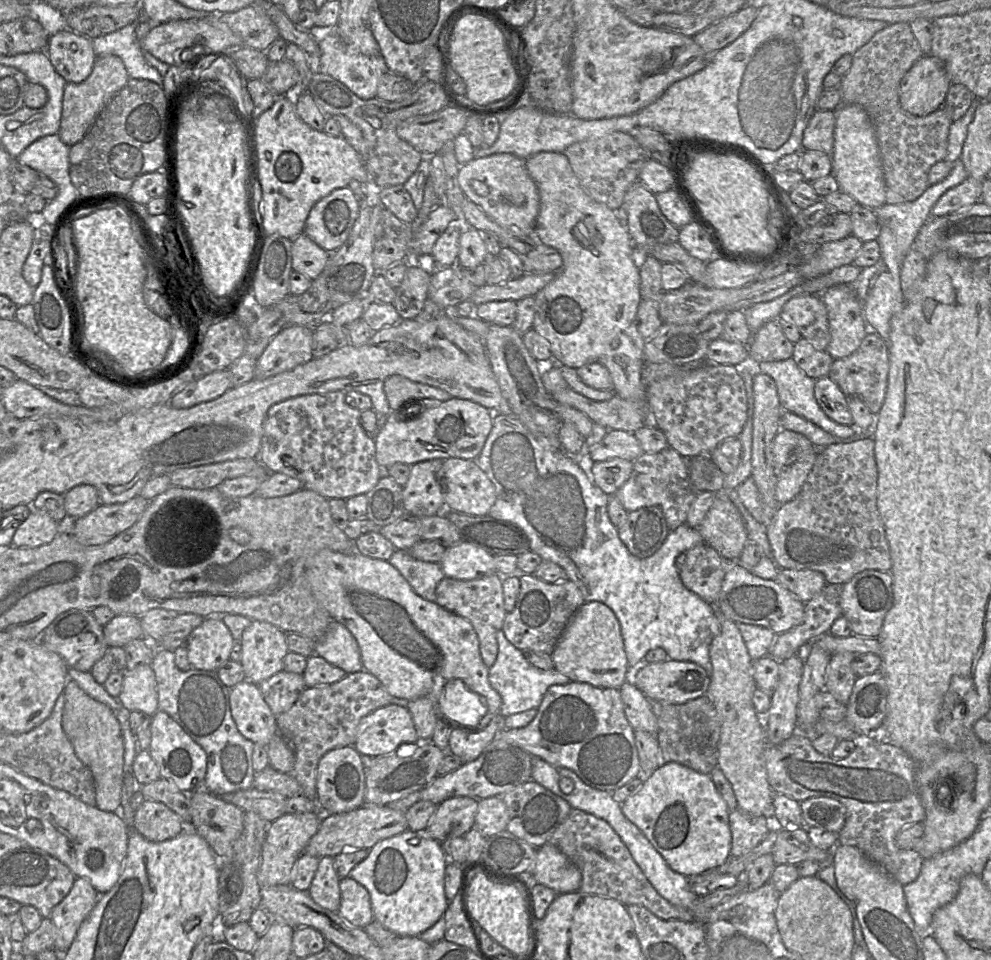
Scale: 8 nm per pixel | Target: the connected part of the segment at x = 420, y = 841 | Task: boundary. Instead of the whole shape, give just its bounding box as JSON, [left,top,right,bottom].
[349,830,449,936]

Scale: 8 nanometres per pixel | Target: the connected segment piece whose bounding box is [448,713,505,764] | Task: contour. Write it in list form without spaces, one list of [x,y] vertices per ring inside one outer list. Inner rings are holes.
[[[499,713],[482,730],[451,728],[448,752],[457,756],[463,764],[474,761],[496,738],[498,732],[504,729],[504,719]]]

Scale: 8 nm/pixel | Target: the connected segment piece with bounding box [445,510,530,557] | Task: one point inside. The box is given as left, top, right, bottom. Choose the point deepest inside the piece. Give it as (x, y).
(498, 538)

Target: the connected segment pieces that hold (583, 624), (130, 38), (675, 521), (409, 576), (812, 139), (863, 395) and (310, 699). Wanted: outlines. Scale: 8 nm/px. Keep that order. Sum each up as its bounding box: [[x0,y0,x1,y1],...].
[[551,602,637,689],[92,11,163,88],[613,447,695,532],[388,549,445,602],[802,110,835,155],[827,329,888,415],[276,670,392,800]]

